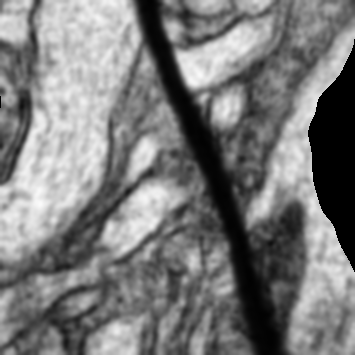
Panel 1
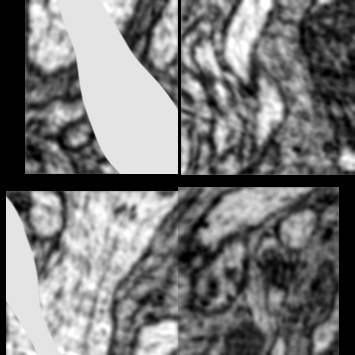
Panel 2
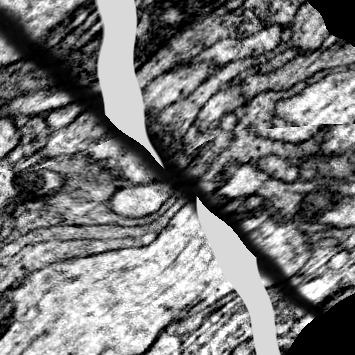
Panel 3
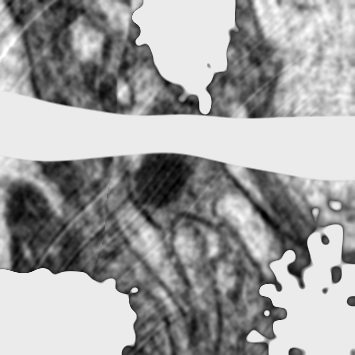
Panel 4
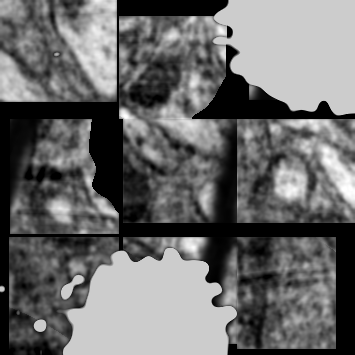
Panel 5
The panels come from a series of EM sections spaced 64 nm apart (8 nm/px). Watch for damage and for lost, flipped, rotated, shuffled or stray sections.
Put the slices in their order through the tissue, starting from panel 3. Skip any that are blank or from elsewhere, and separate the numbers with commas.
3, 1, 2, 4, 5

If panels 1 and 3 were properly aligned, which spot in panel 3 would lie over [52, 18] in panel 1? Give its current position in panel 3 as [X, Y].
[127, 337]

